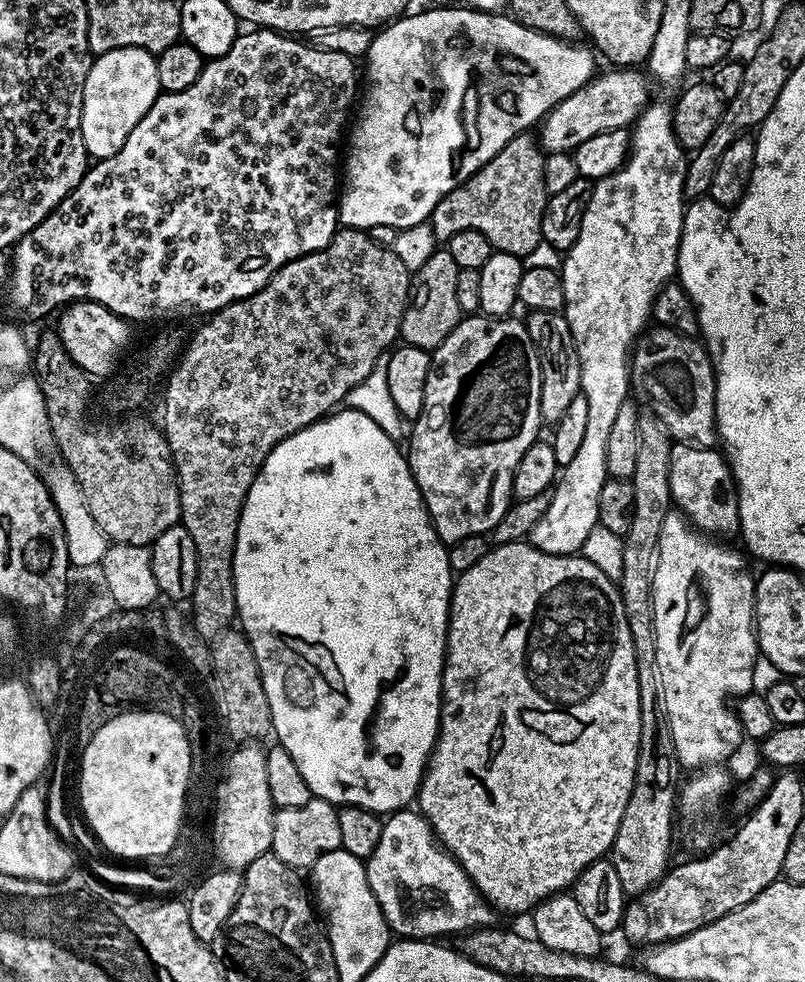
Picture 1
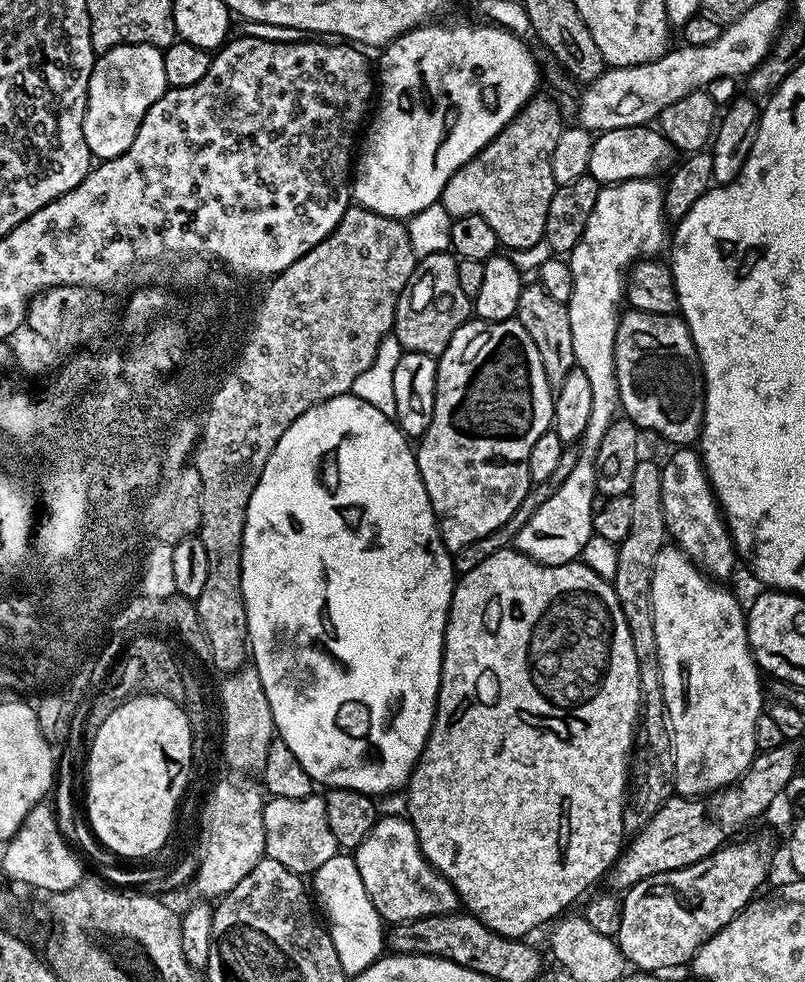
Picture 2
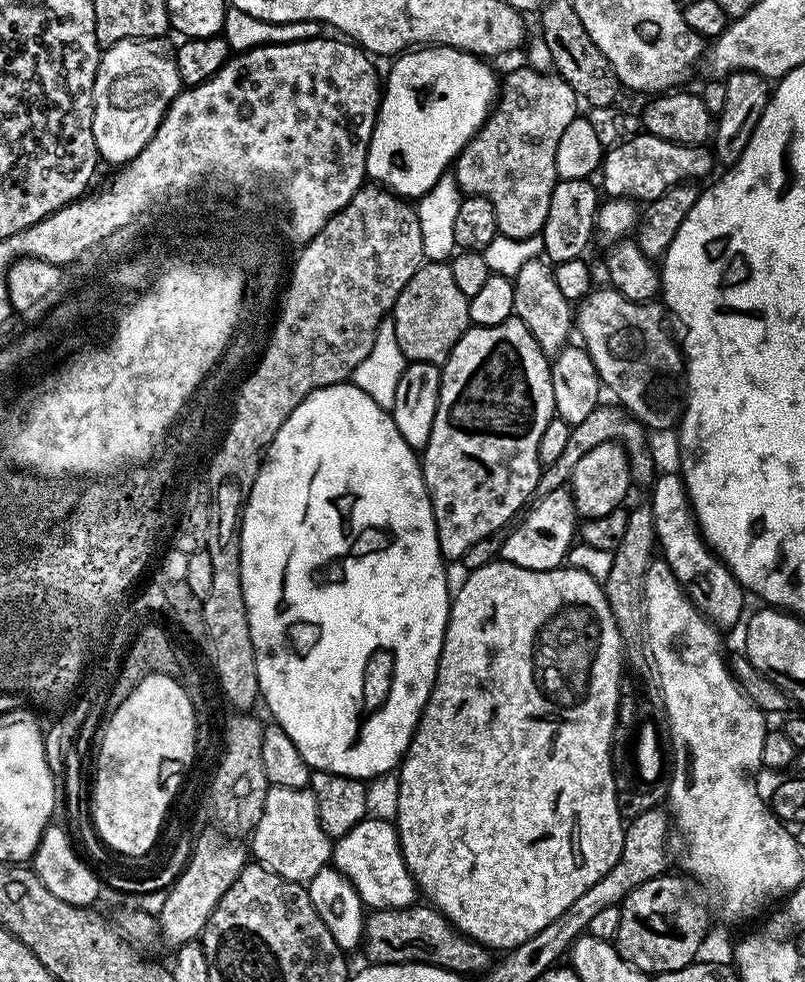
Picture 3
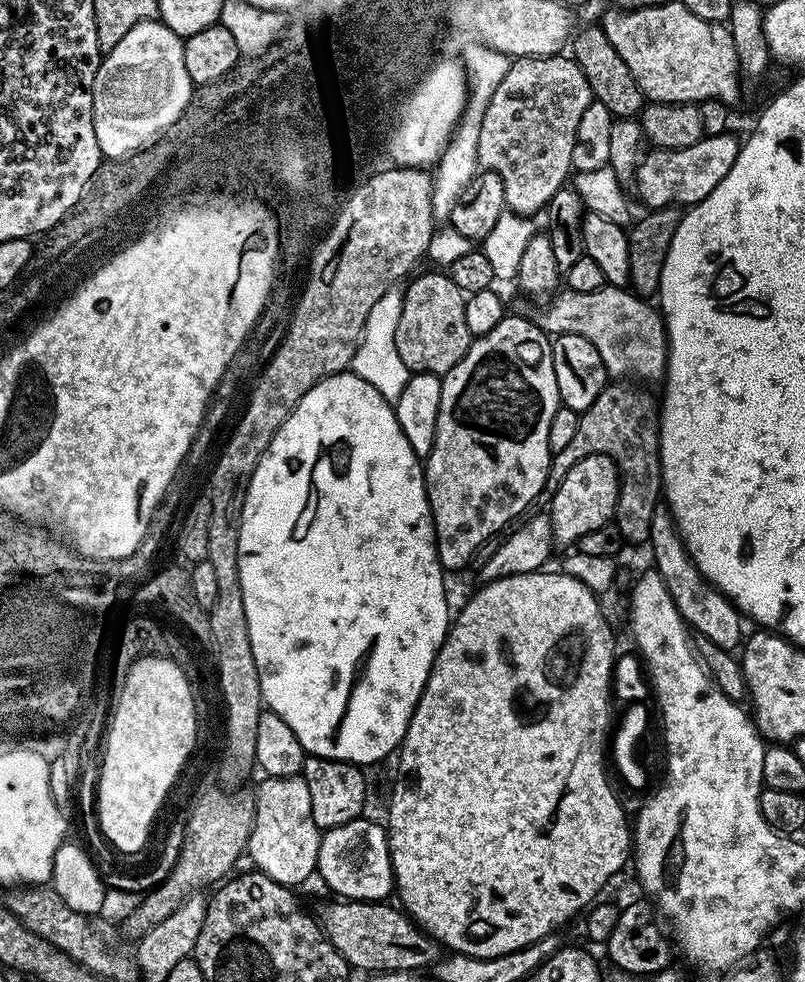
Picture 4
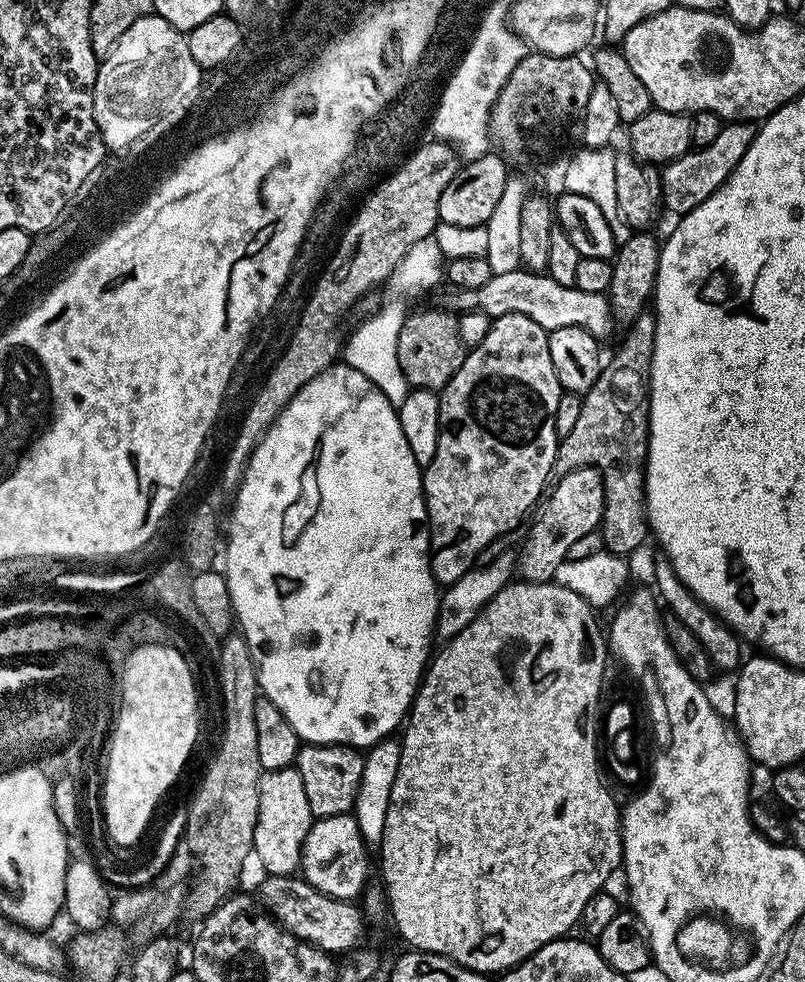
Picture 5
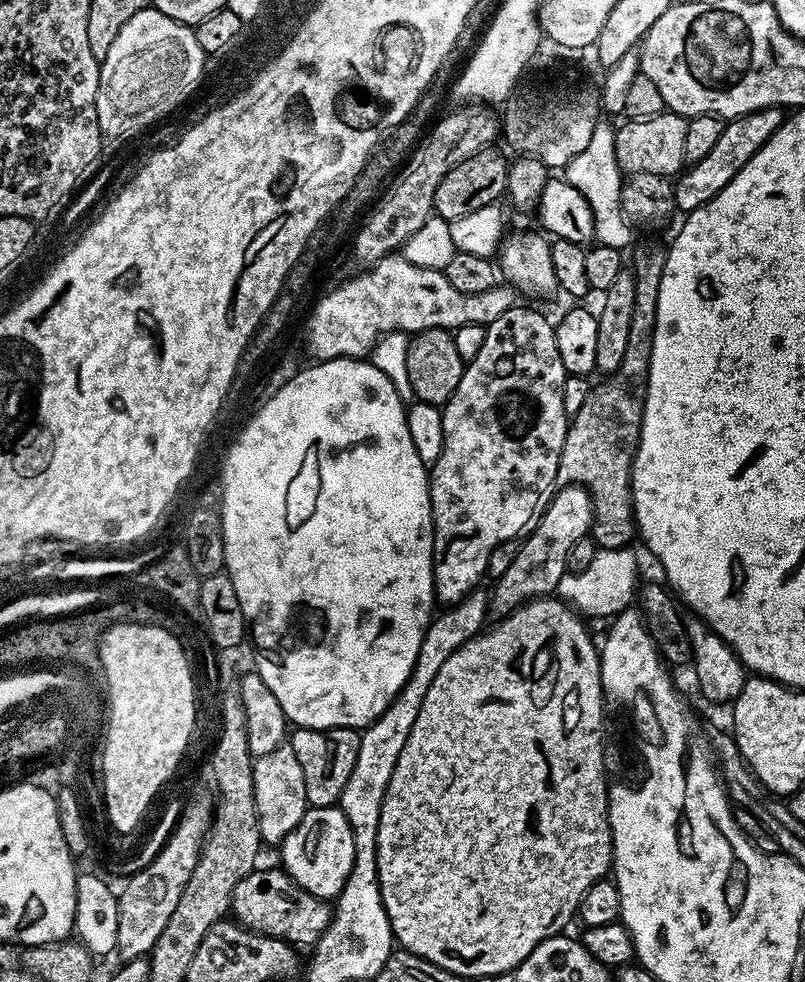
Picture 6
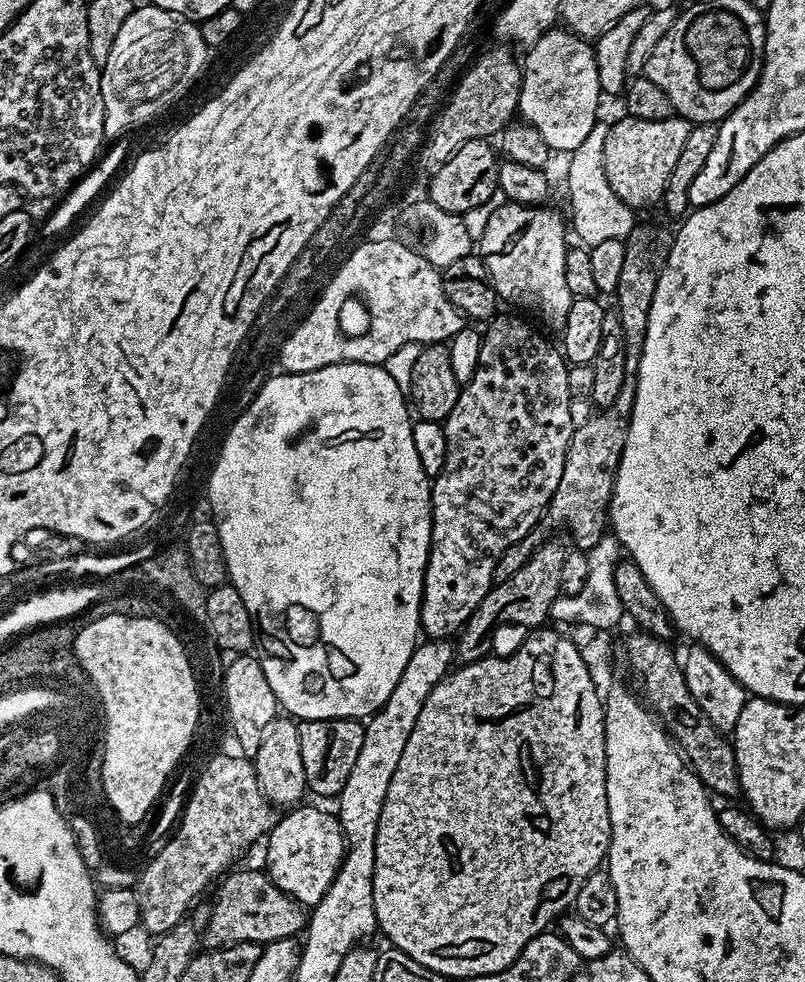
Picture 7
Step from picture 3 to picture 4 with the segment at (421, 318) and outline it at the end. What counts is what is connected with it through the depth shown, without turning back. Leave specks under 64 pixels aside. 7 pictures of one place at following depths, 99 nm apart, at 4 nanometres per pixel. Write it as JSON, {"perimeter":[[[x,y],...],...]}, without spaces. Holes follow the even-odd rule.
{"perimeter":[[[447,271],[424,272],[415,276],[407,281],[408,288],[403,289],[402,314],[398,318],[398,330],[394,330],[394,346],[398,346],[398,358],[406,362],[409,373],[429,372],[442,378],[451,368],[458,366],[458,362],[462,362],[474,339],[470,326],[466,326],[466,293],[453,282]]]}

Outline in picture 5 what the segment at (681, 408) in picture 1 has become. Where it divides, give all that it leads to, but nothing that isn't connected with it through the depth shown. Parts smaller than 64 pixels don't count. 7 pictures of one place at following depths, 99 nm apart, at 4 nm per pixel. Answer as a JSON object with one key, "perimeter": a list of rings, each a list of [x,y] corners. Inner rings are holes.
{"perimeter":[[[523,267],[511,270],[510,273],[493,275],[490,282],[486,282],[486,286],[479,290],[457,291],[455,295],[461,309],[479,309],[493,318],[511,312],[526,314],[526,318],[534,318],[534,322],[538,322],[538,326],[545,328],[548,333],[562,326],[582,326],[591,336],[605,338],[611,334],[614,325],[612,304],[605,293],[586,294],[586,290],[561,286],[547,274],[530,272]]]}

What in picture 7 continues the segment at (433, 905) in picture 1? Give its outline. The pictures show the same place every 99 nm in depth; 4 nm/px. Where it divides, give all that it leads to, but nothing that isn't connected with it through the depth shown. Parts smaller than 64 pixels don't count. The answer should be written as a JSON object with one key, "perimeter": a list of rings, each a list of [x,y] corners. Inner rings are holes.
{"perimeter":[[[307,804],[293,807],[279,817],[266,837],[268,849],[264,852],[263,867],[280,892],[285,892],[291,900],[302,905],[315,906],[322,902],[326,890],[330,890],[330,882],[334,882],[344,861],[346,845],[339,819],[333,813],[331,816],[330,813]]]}

